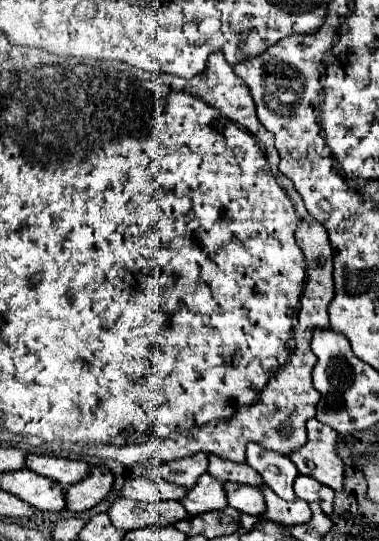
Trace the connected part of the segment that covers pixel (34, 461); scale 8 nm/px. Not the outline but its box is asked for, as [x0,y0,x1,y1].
[25,454,89,486]

